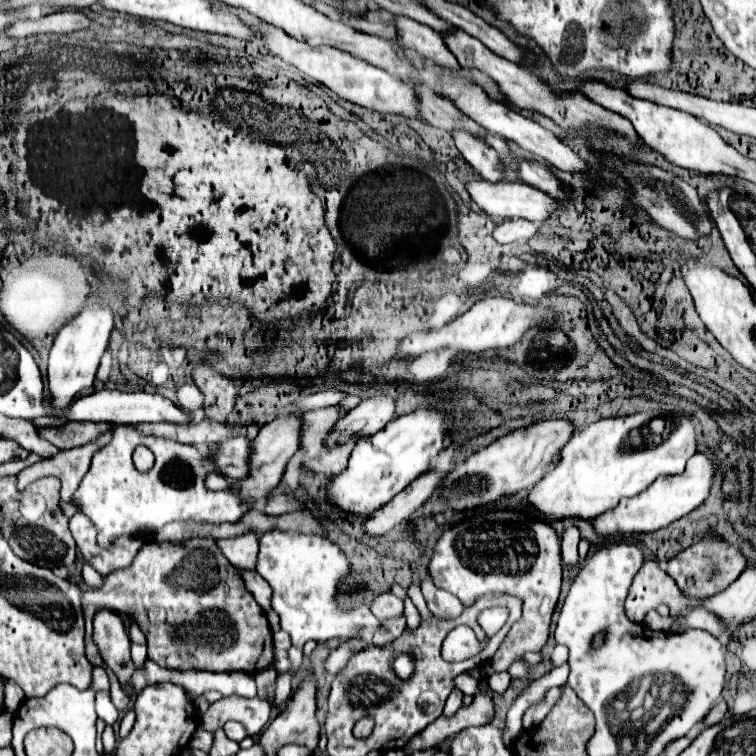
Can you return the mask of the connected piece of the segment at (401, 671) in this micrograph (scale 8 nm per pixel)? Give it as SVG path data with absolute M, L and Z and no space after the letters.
M399 654L399 656L395 658L395 662L393 662L393 668L395 668L395 674L405 680L405 678L411 676L411 672L413 672L411 658L409 658L407 654Z

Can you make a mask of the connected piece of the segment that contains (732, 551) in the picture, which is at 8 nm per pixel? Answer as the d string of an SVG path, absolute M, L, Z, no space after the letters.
M705 538L699 544L693 544L687 550L679 552L675 558L671 558L665 570L677 582L677 586L683 588L683 592L687 592L687 596L705 598L727 588L745 570L745 558L741 556L739 546L731 546L727 542L713 540L713 538Z

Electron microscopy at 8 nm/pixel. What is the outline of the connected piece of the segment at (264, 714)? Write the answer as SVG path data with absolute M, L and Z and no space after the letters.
M227 696L213 704L209 704L209 710L201 714L199 726L203 730L215 732L221 728L227 720L235 720L245 726L247 736L257 736L263 726L267 724L271 714L271 704L263 702L259 698L241 698L241 696Z

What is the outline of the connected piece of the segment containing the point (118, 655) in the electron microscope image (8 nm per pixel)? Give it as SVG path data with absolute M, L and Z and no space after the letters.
M99 608L99 612L93 618L93 640L103 662L115 672L115 676L123 684L129 684L129 678L135 672L135 668L129 650L131 640L127 636L127 628L121 616L107 608Z

